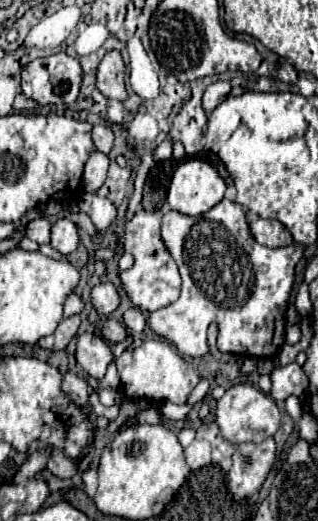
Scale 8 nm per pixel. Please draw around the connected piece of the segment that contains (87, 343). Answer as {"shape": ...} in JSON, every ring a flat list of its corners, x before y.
{"shape":[[95,333,79,335,75,357,77,357,79,367,95,379,103,379,107,365,115,359,109,343]]}

